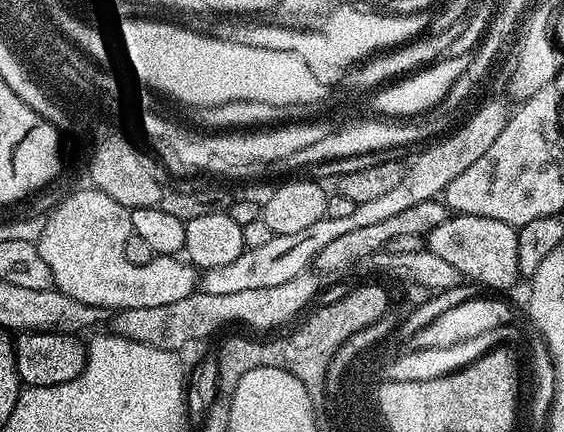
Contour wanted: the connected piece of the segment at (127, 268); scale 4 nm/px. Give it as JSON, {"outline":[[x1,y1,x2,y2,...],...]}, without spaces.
{"outline":[[87,189,88,191,76,191,69,199,64,199,56,207,53,215,49,214,45,221,45,229,41,233,38,242,40,252,42,253,42,261,46,261,46,266,50,268,52,281,57,291,66,293,66,297,74,297,74,301,86,301,86,305,98,305,99,307,107,307,109,309,151,309,153,305,174,305,174,301,182,301,182,297,190,297,195,295,198,290,198,271,191,263,183,258,175,255,157,255,148,264,134,265,126,259,126,239,132,233,132,216,129,208,118,205,118,201,114,201,114,197,106,197,106,193,95,189]]}

